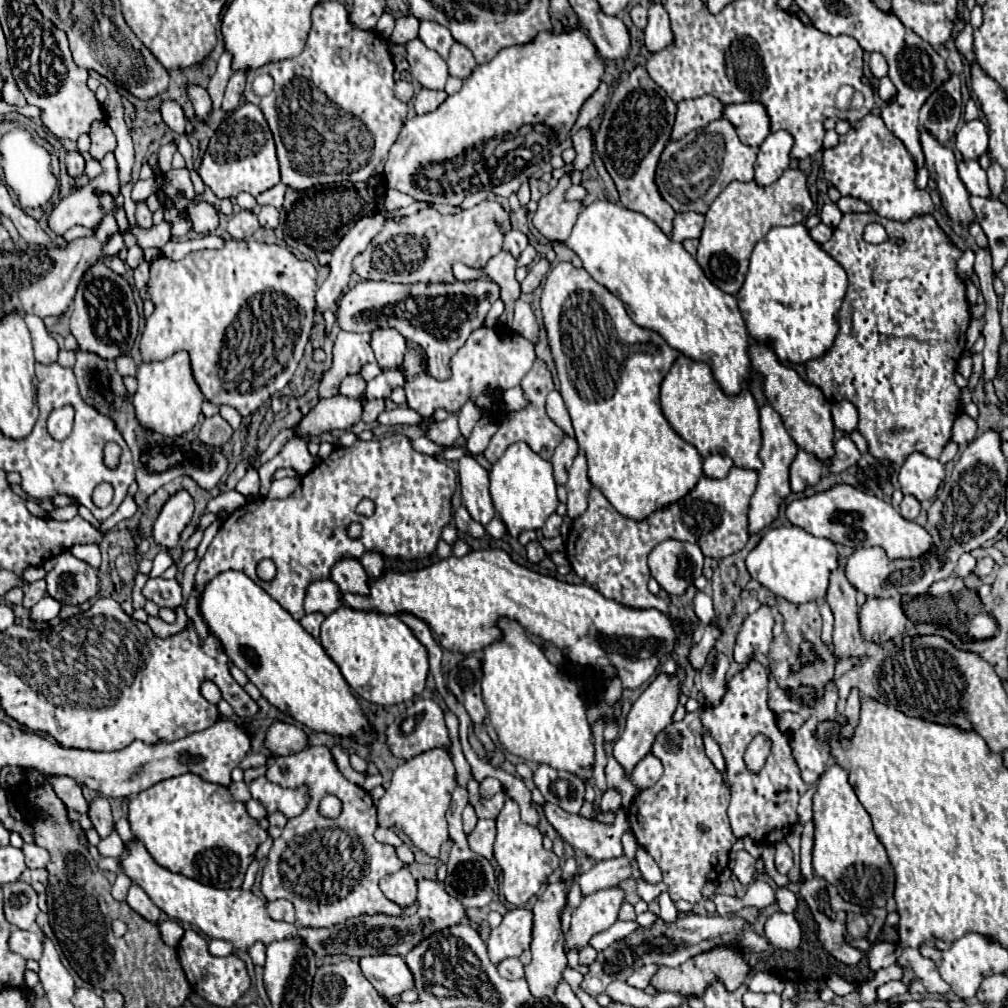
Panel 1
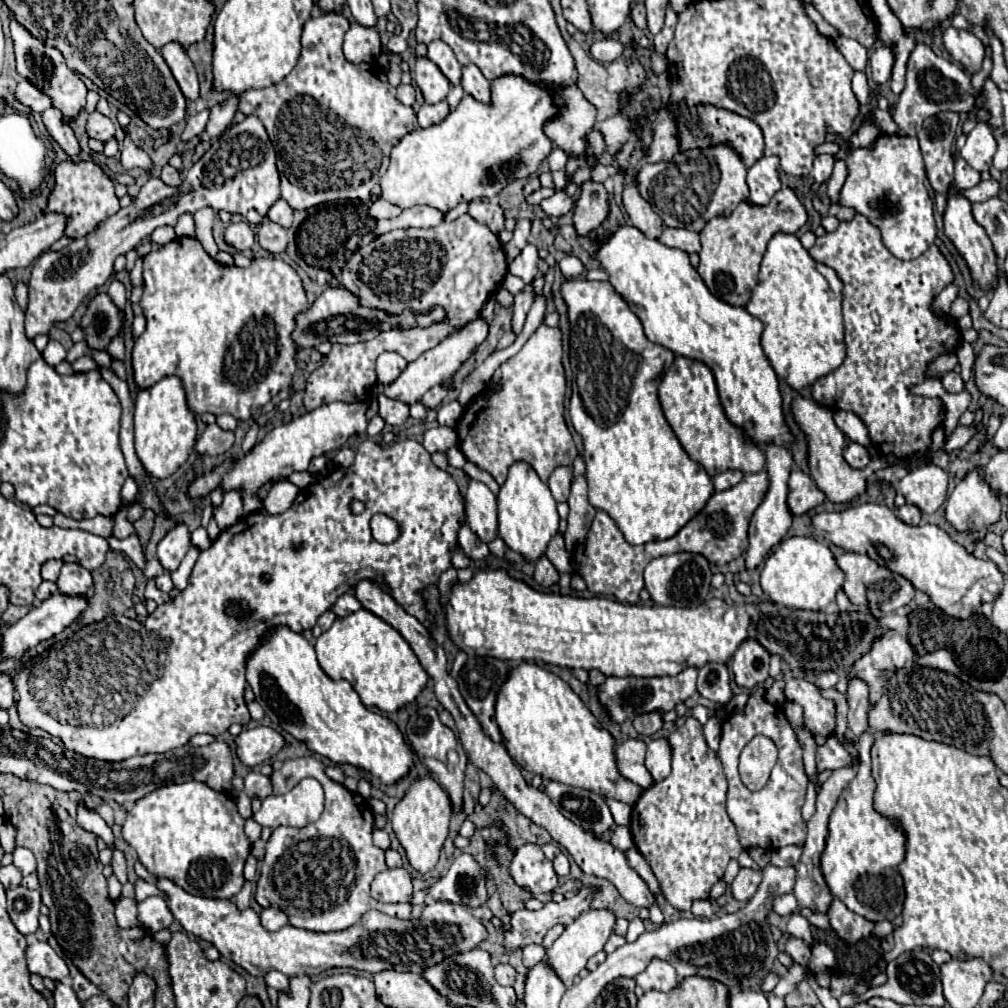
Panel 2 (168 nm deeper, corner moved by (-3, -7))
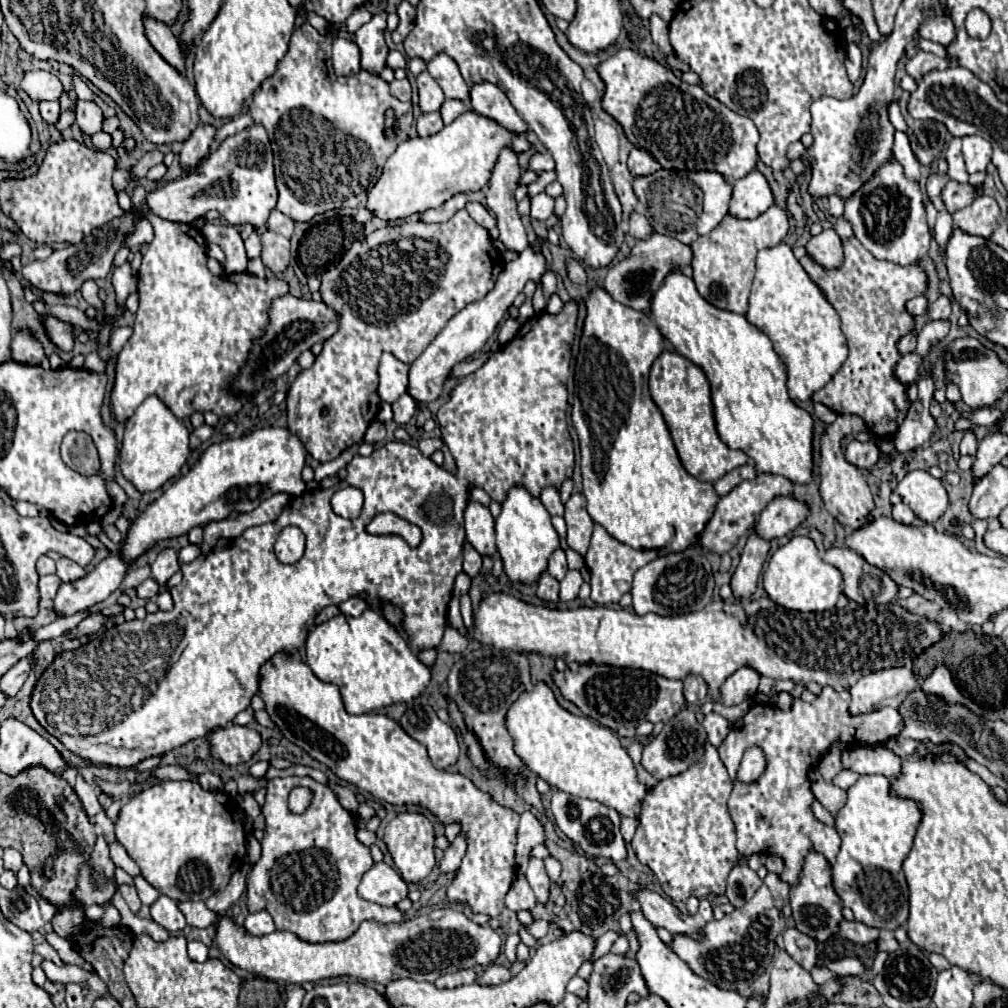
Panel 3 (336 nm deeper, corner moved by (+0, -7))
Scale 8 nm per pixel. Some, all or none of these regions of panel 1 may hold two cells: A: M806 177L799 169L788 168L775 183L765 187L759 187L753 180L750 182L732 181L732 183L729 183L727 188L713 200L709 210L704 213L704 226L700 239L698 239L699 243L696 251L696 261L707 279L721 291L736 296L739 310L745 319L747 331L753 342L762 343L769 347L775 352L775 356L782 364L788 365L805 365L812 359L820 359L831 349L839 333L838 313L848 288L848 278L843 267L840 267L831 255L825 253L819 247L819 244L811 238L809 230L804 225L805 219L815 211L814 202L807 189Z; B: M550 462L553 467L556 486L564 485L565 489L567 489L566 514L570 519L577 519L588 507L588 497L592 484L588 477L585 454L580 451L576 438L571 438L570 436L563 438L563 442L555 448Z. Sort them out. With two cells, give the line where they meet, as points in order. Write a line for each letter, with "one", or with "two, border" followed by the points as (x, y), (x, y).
A: two, border (803, 223), (774, 225), (754, 245), (749, 257), (744, 280), (735, 293), (736, 295)
B: two, border (579, 450), (568, 468), (567, 480), (564, 486)

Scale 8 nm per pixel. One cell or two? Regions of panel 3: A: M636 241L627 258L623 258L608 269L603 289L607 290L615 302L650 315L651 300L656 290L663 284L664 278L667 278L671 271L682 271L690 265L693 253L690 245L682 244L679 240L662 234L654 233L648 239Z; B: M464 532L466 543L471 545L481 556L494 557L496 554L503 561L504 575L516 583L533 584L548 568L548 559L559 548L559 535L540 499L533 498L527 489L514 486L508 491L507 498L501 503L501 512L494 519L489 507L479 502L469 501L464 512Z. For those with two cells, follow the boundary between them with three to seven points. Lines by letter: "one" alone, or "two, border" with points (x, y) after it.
A: one
B: two, border (494, 519), (493, 526), (497, 553)

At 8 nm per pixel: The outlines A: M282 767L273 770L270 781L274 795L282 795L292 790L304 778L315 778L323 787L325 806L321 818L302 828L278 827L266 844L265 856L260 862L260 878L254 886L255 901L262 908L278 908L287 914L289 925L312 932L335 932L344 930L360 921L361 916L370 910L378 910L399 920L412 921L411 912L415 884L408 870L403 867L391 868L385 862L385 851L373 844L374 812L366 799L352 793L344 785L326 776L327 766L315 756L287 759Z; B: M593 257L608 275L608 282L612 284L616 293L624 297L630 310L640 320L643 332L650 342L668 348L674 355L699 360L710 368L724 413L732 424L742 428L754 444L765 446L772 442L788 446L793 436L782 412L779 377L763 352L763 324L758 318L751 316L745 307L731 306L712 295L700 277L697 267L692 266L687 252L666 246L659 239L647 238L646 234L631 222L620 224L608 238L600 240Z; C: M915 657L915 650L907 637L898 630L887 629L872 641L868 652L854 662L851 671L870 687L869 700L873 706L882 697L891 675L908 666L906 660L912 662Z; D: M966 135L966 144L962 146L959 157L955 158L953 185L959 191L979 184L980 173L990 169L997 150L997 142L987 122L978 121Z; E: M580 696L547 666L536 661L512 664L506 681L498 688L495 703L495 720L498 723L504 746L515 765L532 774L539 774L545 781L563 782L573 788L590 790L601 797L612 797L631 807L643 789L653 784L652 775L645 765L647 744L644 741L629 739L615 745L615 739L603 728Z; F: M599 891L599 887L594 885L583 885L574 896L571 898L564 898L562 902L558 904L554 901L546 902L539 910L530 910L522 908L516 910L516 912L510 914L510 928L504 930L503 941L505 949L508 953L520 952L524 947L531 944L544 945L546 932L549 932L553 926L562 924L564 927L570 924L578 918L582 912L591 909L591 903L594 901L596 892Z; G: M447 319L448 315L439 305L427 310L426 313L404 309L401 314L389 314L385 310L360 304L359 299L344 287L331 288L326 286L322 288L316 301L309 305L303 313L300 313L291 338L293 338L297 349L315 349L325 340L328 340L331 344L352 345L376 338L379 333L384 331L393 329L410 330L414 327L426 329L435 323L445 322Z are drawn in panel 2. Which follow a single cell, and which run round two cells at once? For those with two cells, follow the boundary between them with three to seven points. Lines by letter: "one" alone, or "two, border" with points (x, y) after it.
A: two, border (388, 869), (386, 868), (381, 871), (371, 881), (370, 894), (380, 902), (409, 903)
B: one
C: one
D: two, border (959, 157), (970, 165), (980, 172)
E: two, border (615, 745), (613, 754), (617, 771), (625, 779), (629, 779), (643, 788)
F: one
G: one

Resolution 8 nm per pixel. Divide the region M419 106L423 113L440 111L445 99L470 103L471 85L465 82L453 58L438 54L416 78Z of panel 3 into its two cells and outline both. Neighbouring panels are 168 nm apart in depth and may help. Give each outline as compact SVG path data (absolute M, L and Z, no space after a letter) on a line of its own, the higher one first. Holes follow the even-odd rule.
M438 54L427 63L426 71L439 84L443 90L445 99L461 100L461 102L470 103L471 85L465 82L460 70L453 58L445 54Z
M423 71L416 78L419 95L419 106L423 113L440 111L440 108L445 101L444 92L440 89L439 84L429 74L429 71Z

